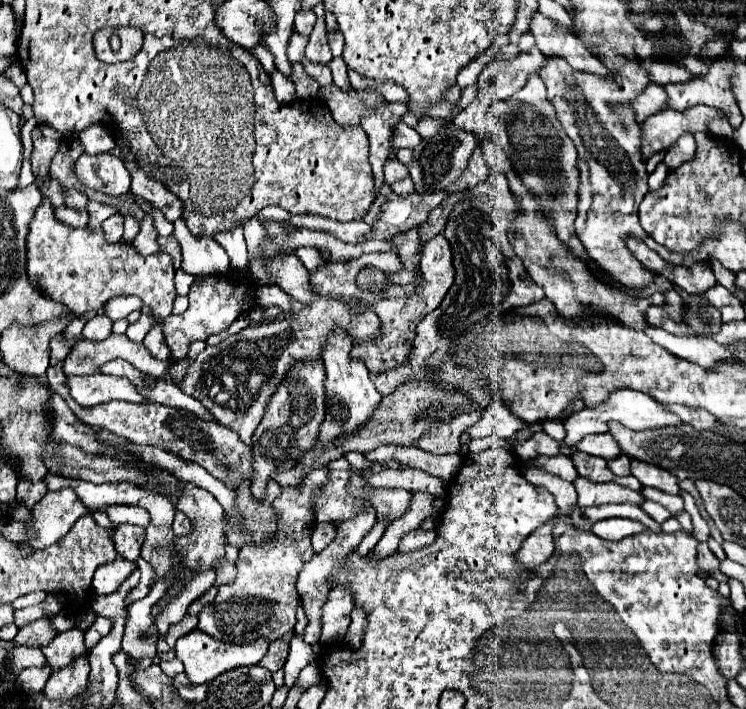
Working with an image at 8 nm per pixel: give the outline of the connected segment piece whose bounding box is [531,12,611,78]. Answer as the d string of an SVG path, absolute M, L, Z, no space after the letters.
M535 12L533 24L531 24L531 32L537 40L537 48L545 54L545 56L561 56L563 60L567 60L567 64L573 70L579 72L591 72L591 74L599 74L603 78L609 78L609 70L607 66L597 60L579 38L575 38L567 28L555 24L553 20L545 18L543 14Z

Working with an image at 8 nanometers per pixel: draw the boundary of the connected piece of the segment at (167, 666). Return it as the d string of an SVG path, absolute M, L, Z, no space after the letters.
M177 658L170 660L170 662L161 662L159 666L161 667L163 673L171 679L184 671L182 662Z

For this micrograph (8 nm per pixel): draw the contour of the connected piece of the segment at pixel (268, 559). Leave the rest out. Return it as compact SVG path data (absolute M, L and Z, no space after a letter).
M317 468L303 478L303 488L283 488L281 496L273 502L279 512L279 530L273 540L255 546L247 544L239 550L237 578L229 586L221 586L213 606L199 614L199 630L219 638L223 642L251 642L259 636L277 640L295 628L295 612L299 608L299 592L295 588L297 574L303 564L315 556L311 546L311 534L315 530L315 508L313 500L317 492L327 484L329 470Z

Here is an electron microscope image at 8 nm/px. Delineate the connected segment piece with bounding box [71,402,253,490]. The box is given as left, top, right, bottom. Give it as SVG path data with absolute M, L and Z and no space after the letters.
M103 402L91 408L83 408L79 404L71 404L71 410L81 416L81 422L89 426L103 426L115 434L129 438L135 444L153 444L167 452L181 454L187 460L201 464L211 476L221 480L227 488L237 490L241 482L253 480L253 450L245 446L233 430L225 430L225 426L217 422L205 422L197 418L193 412L183 408L171 408L165 404L129 404L129 402Z

